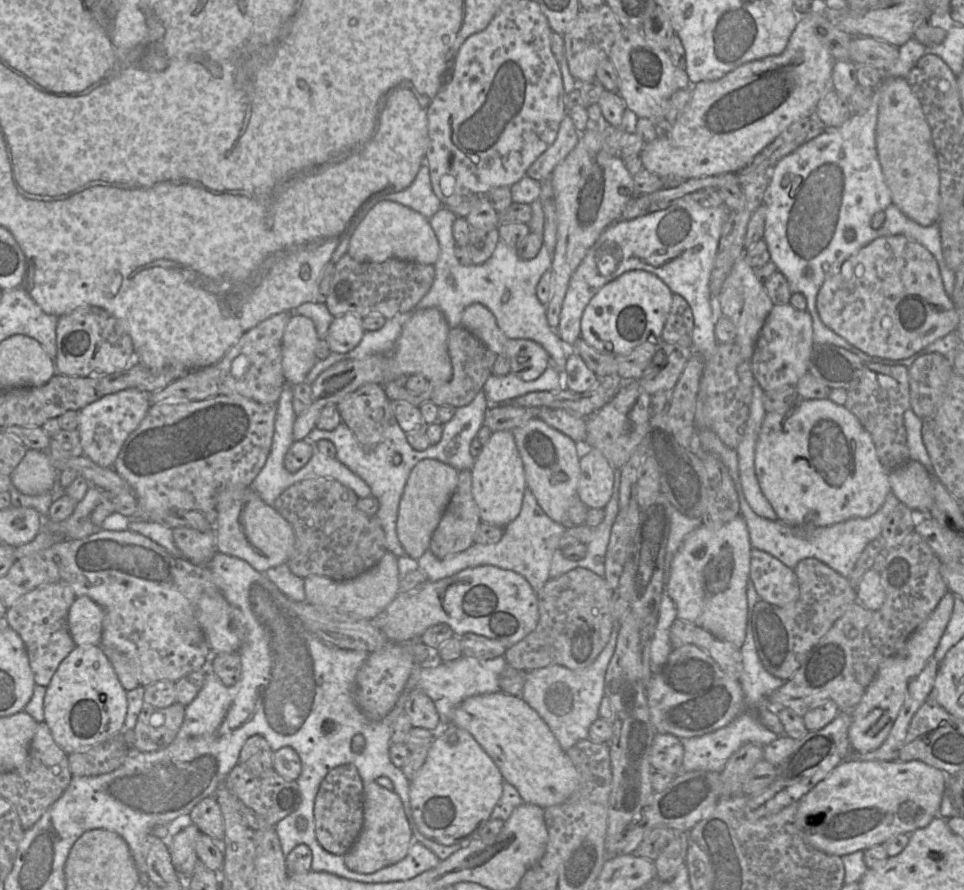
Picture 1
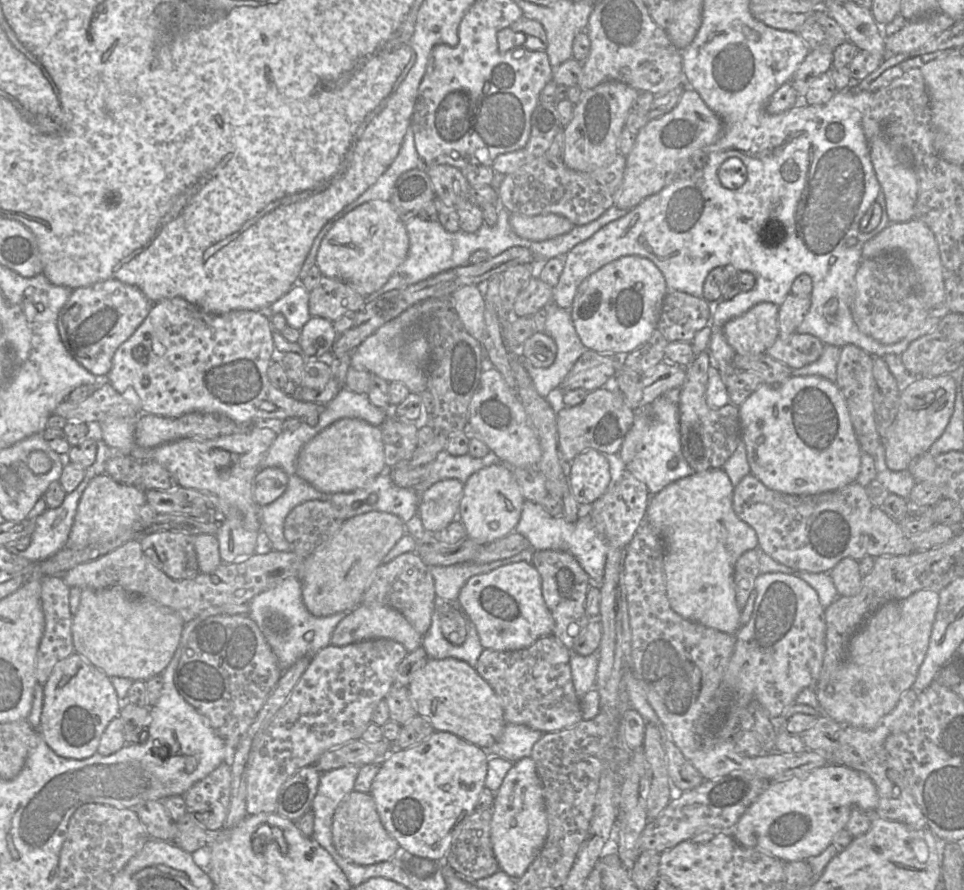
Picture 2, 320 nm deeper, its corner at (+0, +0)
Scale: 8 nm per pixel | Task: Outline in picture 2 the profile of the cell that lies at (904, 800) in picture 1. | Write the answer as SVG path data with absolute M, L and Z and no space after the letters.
M828 764L804 777L771 781L731 829L743 846L766 852L783 862L795 862L821 854L834 835L845 829L853 810L875 812L877 789L866 774L844 765Z

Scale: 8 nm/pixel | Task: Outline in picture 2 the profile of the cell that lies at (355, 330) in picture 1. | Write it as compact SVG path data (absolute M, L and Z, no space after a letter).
M311 316L301 328L297 343L308 358L319 358L331 353L337 337L333 322L322 317Z

